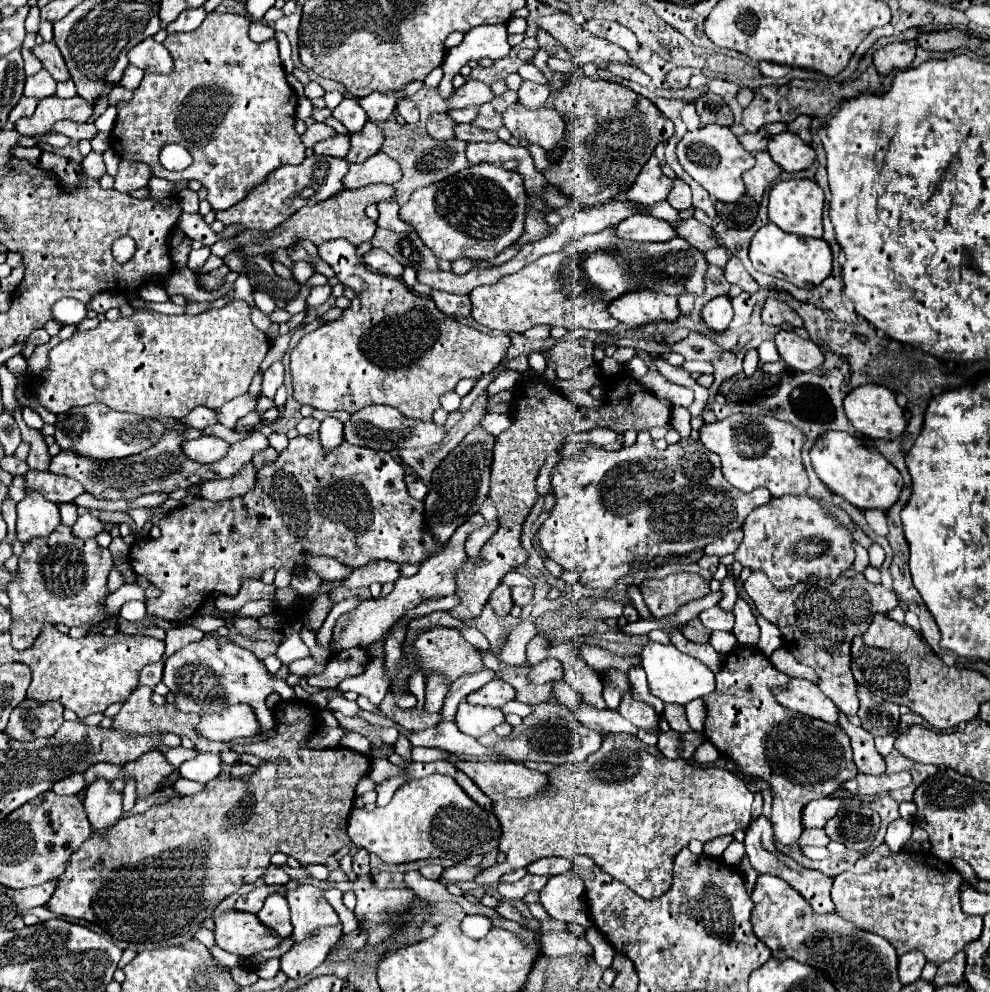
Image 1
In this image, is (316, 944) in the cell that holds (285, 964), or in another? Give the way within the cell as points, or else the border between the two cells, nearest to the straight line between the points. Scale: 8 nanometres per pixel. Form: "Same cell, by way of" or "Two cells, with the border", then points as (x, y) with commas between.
Same cell, by way of (303, 955)

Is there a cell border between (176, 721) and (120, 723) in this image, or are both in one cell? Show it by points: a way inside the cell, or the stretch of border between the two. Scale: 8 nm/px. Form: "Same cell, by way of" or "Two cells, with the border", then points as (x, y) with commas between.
Same cell, by way of (124, 724)

